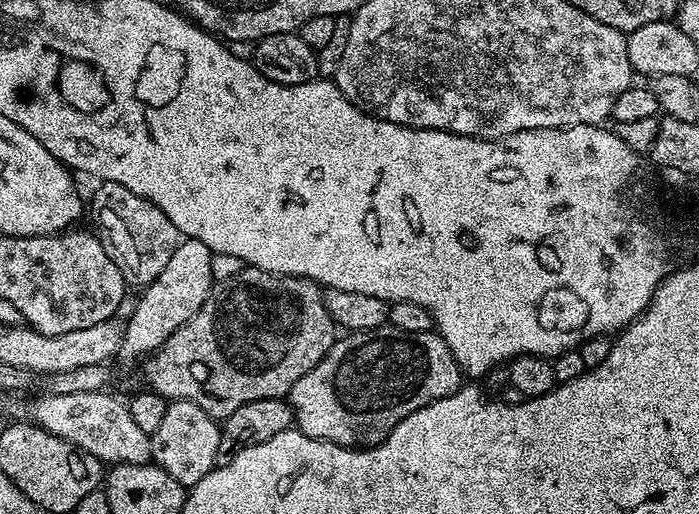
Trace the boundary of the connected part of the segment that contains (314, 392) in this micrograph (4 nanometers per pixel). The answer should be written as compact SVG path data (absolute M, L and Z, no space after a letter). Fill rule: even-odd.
M385 326L372 328L369 332L350 332L341 335L330 346L330 350L324 355L322 362L318 362L318 366L314 366L314 370L310 370L310 374L302 374L302 378L298 378L298 382L294 382L294 386L288 391L286 399L292 406L292 418L295 427L302 434L306 434L315 440L325 440L331 444L337 444L343 448L363 450L382 444L394 430L394 426L398 426L398 422L402 422L402 418L414 414L414 410L422 410L422 406L430 406L434 402L454 394L461 386L462 373L458 362L454 358L454 354L450 354L450 346L446 346L446 342L441 338L439 332L433 330L422 334L410 334L391 326Z

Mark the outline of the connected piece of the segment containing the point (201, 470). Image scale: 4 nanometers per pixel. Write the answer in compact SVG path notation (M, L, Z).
M174 400L169 403L158 430L151 432L152 460L170 478L175 478L185 490L194 487L206 474L217 467L221 425L202 406L189 400Z

